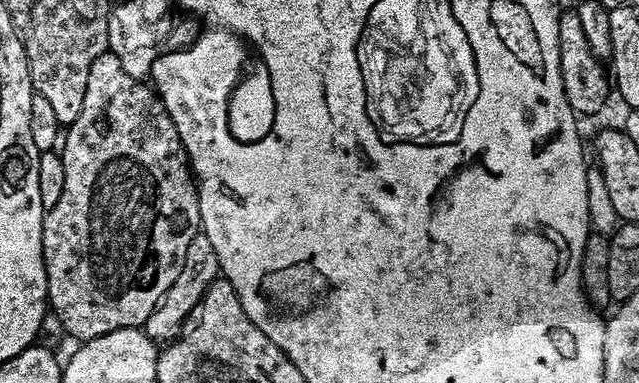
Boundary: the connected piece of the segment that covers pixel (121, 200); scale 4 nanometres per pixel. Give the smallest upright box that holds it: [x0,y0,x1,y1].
[42,52,202,342]

